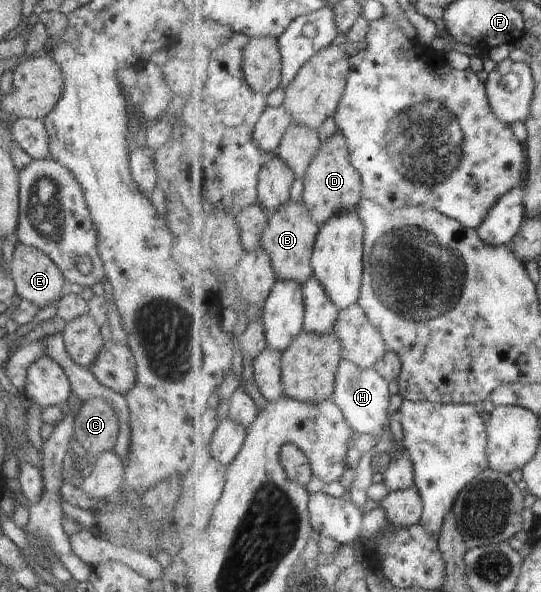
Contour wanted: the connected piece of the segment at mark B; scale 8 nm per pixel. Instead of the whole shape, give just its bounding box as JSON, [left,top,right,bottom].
[263,200,320,287]

